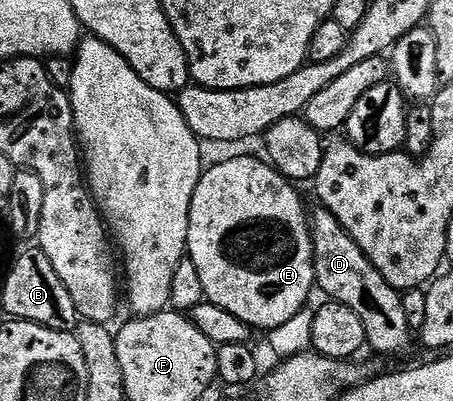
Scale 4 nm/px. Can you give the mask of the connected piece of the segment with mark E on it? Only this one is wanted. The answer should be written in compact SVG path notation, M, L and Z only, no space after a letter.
M229 158L226 162L217 162L213 167L202 173L199 184L195 188L195 196L191 200L189 209L189 227L187 228L187 257L195 264L199 272L199 280L203 283L203 292L208 302L223 308L223 312L231 312L231 316L237 316L254 331L268 332L279 328L279 324L287 324L291 316L306 309L309 293L314 293L313 281L313 241L309 235L310 215L305 214L305 206L297 195L298 187L285 178L268 161L257 158Z

